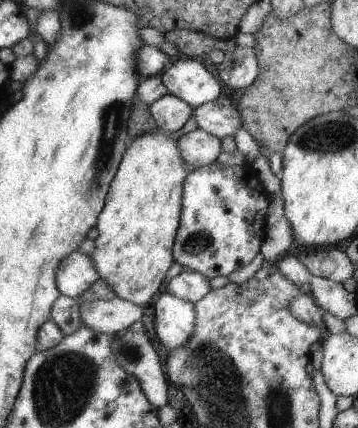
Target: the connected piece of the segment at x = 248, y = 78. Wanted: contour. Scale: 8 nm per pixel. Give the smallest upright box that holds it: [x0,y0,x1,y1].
[214,46,258,89]

